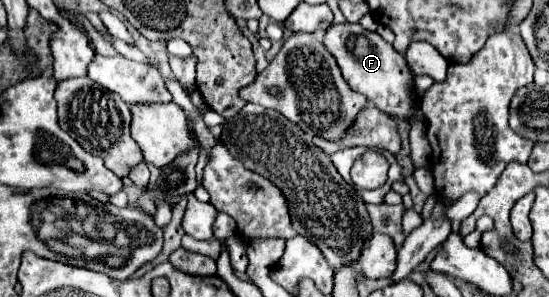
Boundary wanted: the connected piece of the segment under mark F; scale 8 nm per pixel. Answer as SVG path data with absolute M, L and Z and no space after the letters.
M333 24L325 34L325 48L337 60L345 82L359 94L367 96L379 110L395 118L409 118L415 112L415 94L413 94L413 74L407 68L403 54L395 52L377 32L361 28L361 24Z

